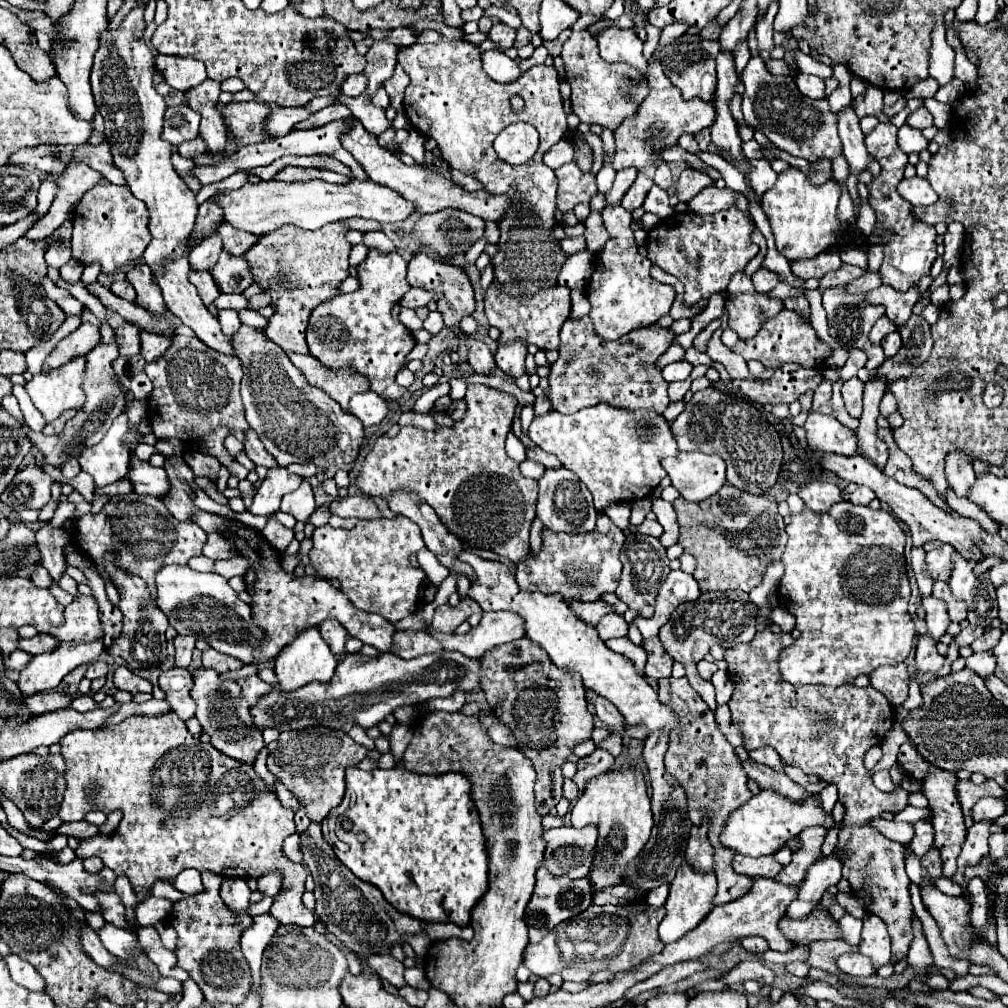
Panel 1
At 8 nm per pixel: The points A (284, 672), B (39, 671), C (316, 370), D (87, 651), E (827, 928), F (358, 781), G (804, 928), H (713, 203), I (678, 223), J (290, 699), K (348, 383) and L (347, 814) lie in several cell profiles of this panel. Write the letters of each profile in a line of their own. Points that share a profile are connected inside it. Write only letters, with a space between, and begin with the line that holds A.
A
B D
C K
E G
F L
H
I
J

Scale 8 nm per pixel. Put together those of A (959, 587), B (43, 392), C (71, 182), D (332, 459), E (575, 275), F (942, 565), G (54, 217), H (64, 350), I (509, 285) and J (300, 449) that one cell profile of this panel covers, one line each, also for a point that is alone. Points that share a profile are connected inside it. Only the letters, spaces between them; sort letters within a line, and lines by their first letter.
A
B
C G
D J
E
F
H
I

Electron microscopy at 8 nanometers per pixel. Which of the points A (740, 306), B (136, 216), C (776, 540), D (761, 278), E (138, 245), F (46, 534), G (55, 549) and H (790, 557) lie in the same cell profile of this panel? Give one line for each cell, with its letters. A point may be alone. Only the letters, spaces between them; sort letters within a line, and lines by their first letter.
A
B E
C
D
F G
H

